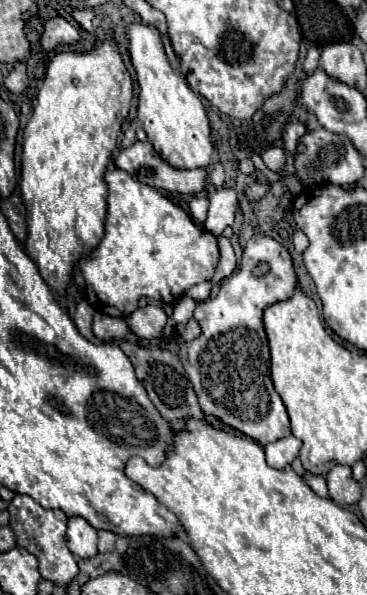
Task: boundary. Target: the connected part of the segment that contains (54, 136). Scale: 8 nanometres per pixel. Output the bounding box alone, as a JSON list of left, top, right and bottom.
[20,36,132,294]

